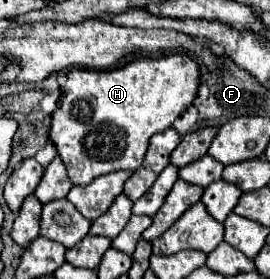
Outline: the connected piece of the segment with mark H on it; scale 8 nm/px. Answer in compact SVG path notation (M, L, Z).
M170 53L164 57L138 57L124 67L110 71L94 69L72 69L68 81L62 87L62 97L56 111L52 113L52 131L50 141L62 157L68 177L74 185L88 185L100 175L114 173L120 169L136 171L142 165L144 153L148 149L148 139L154 133L160 133L192 105L200 87L200 67L186 53Z

